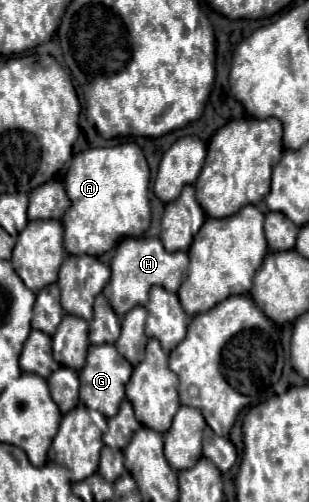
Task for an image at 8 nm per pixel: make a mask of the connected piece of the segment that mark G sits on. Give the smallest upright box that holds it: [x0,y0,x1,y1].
[80,343,132,417]

